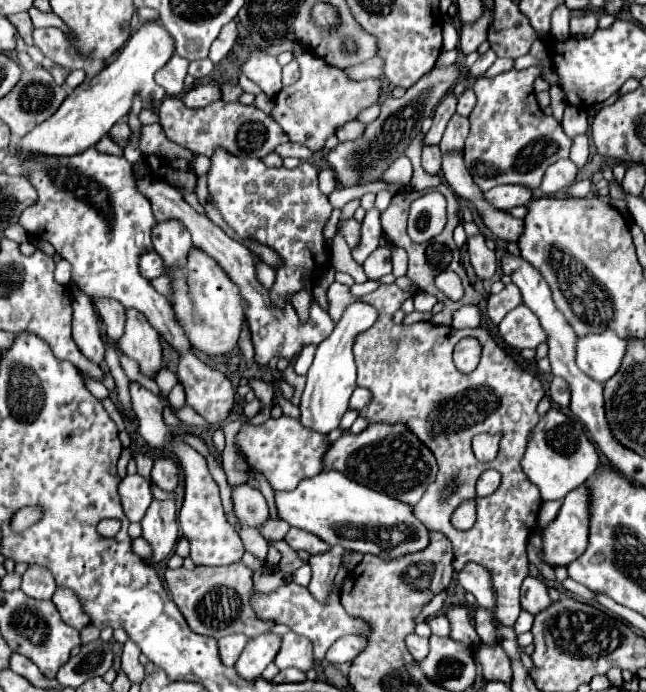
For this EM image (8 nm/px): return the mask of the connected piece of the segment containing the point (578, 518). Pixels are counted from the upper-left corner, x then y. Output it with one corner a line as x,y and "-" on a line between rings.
584,483
564,497
558,517
542,531
542,535
544,535
544,547
542,547
544,563
568,565
572,559
580,557
588,545
588,529
590,529
590,485

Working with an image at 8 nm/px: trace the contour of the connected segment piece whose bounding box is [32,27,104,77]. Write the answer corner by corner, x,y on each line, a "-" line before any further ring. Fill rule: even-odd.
56,27
36,29
32,35
34,35
34,45
40,47
44,57
48,57
50,61
54,61
58,65
64,65
68,69
84,69
88,77
98,75
100,67
104,67
104,61
88,61
88,59
80,57
68,45
66,35
60,29
56,29

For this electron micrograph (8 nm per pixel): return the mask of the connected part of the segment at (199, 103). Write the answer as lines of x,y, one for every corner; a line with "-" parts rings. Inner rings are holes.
198,85
198,87
192,87
188,93
182,95
184,105
190,109
202,109
202,107
206,107
218,99
222,99
218,85

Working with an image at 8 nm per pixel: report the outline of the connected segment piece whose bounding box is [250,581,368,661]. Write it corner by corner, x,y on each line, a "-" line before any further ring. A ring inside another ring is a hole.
290,581
290,583
280,585
276,591
270,591
270,593
262,593
258,589
252,589
250,603
252,603
254,613
262,621
272,621
274,625
286,625
286,627
290,627
290,631
308,637
312,641
312,647
314,647
314,659
316,661
324,659
328,647
338,637
342,637
342,635
368,635
368,625
364,625
360,619
354,619
348,613
344,613
336,587
332,587
326,601
318,601
312,597
308,587
302,587
294,581

